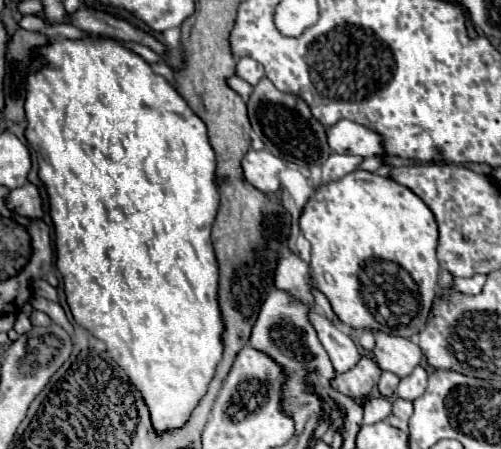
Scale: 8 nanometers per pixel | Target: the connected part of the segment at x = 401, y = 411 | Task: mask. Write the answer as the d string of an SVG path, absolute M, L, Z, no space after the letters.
M395 398L393 400L393 410L387 418L387 422L403 432L407 432L407 422L413 414L413 402L407 402L407 400L401 400L401 398Z

